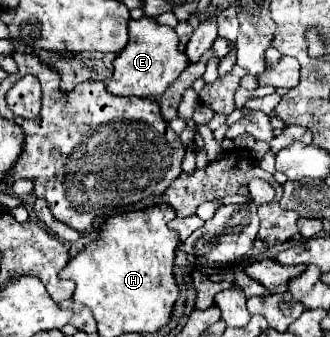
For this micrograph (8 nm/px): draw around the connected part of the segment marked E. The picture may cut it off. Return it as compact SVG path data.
M140 18L128 22L130 40L114 60L114 74L106 82L108 92L116 96L154 98L160 96L188 66L188 56L178 50L178 36L174 28L160 26L154 18Z

